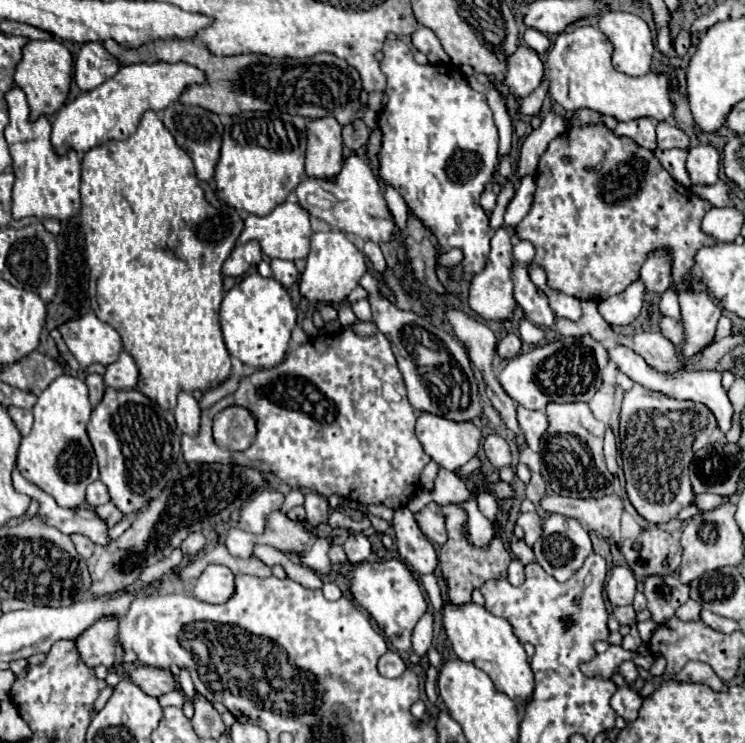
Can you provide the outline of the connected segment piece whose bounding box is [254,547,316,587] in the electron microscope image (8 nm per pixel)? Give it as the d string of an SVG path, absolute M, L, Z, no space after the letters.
M256 547L254 553L256 553L260 559L262 559L262 555L274 555L276 563L286 571L286 575L288 575L292 581L300 583L300 585L310 587L310 585L316 581L312 569L308 569L308 567L304 567L304 565L298 565L298 563L292 563L292 561L288 559L288 555L282 553L282 551L278 551L278 549L272 549L272 547Z

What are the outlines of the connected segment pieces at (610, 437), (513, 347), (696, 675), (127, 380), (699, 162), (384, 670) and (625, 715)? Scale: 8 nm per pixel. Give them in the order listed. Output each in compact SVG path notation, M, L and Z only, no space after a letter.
M610 428L606 431L604 436L603 452L605 461L608 463L608 471L616 476L618 471L617 456L619 452L616 438Z
M508 333L506 337L502 337L496 345L496 353L500 355L500 359L512 359L520 353L520 347L522 347L522 341L516 333Z
M690 661L674 679L680 683L686 683L686 681L704 683L704 685L712 687L714 691L720 691L724 687L722 679L712 671L712 667L708 667L706 663L700 663L700 661Z
M122 351L120 359L106 367L104 383L106 383L106 387L112 387L116 391L130 391L130 389L136 389L138 375L140 373L138 373L134 359L126 351Z
M696 145L688 149L686 171L694 185L714 185L720 171L720 155L710 145Z
M396 651L384 653L384 655L380 657L380 661L378 661L378 673L380 673L382 677L388 677L388 679L400 677L400 675L404 673L404 669L406 669L406 665L404 665L402 657L400 657Z
M620 687L612 697L612 709L624 721L636 719L638 711L640 711L640 705L642 705L642 697L638 695L638 691L634 691L630 687Z

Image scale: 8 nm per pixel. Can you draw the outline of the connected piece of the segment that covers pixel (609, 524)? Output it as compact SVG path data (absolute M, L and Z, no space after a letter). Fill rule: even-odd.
M544 495L540 501L546 513L560 513L578 519L598 535L620 541L620 515L622 499L618 495L606 495L600 499L572 499L562 495Z

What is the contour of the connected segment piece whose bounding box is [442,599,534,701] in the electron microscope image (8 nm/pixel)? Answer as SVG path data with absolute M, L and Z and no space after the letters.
M446 599L442 605L442 625L446 633L446 643L448 647L452 647L454 655L460 661L470 661L472 665L482 669L494 681L496 689L506 693L508 697L524 697L524 701L530 699L534 691L534 675L526 659L524 647L516 639L516 633L506 619L492 615L486 607L472 601L454 605L450 599Z

